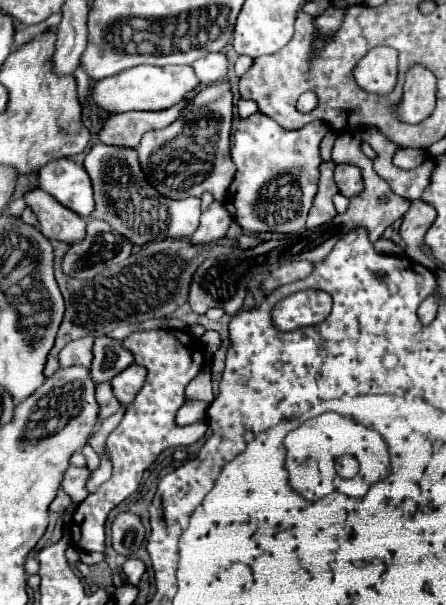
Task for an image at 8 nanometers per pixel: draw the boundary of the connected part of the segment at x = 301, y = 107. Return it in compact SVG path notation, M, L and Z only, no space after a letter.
M313 92L303 93L297 102L297 109L302 113L307 113L313 110L318 104L318 98Z

